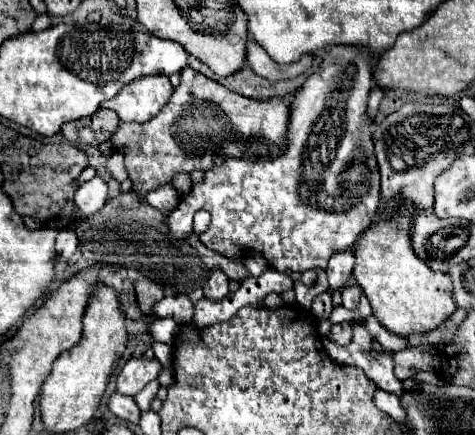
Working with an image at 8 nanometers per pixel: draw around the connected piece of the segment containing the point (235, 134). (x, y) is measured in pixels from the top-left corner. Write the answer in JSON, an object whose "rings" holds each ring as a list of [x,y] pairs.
{"rings":[[[184,67],[180,71],[180,85],[162,111],[142,125],[120,123],[110,141],[126,157],[126,167],[134,183],[132,189],[140,197],[146,197],[150,189],[170,183],[178,171],[190,173],[198,167],[212,167],[214,155],[218,155],[224,145],[232,145],[232,155],[236,157],[244,151],[246,141],[258,137],[268,139],[274,147],[282,147],[288,131],[288,111],[288,101],[248,99],[228,91],[192,67]]]}

